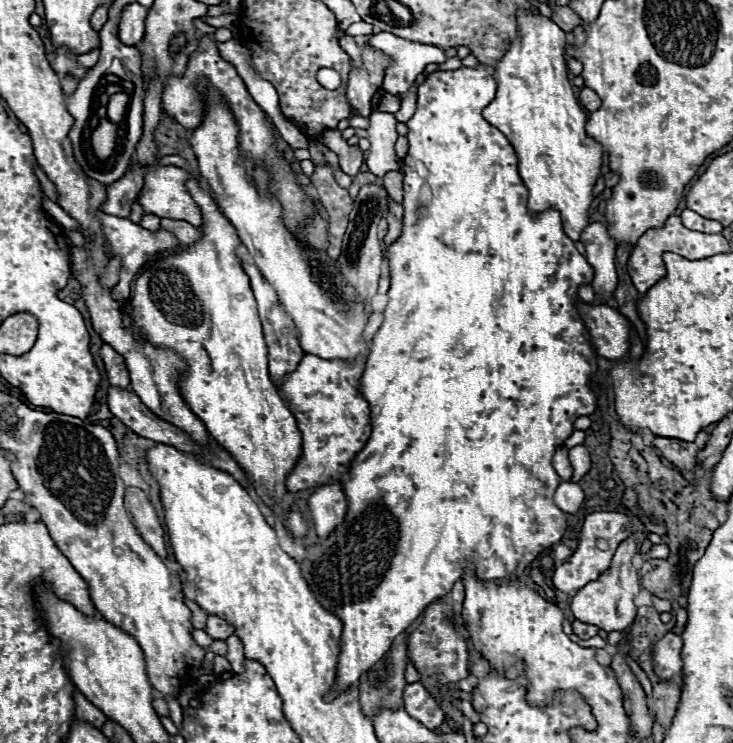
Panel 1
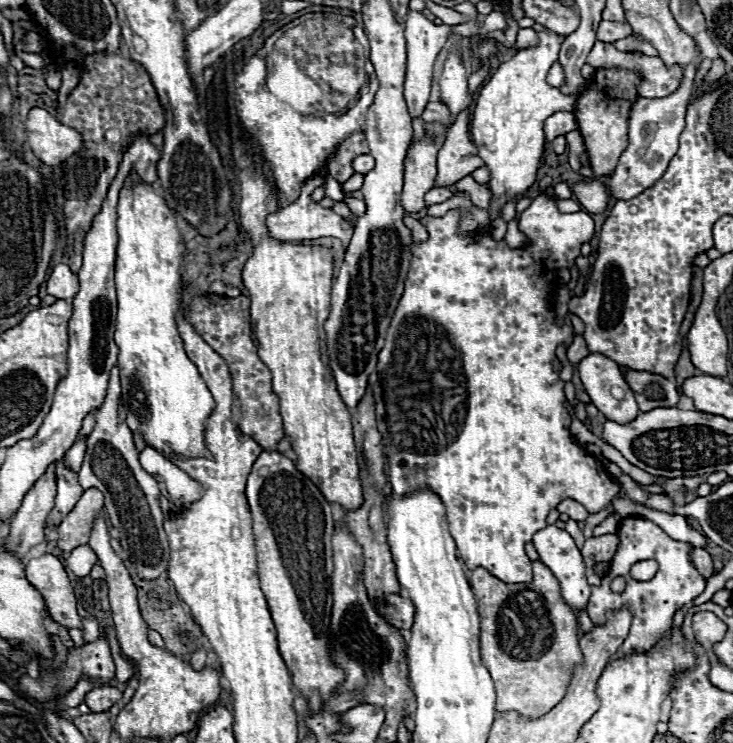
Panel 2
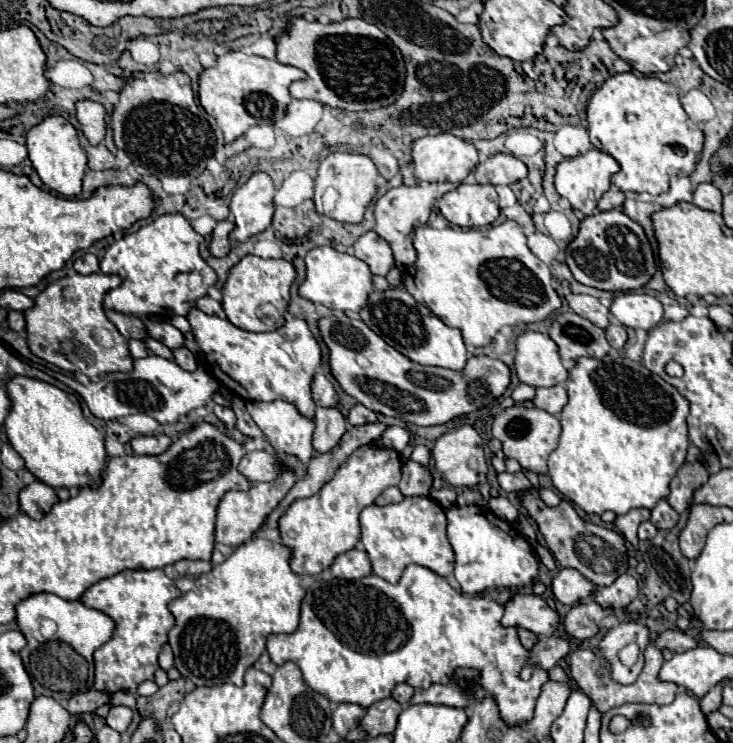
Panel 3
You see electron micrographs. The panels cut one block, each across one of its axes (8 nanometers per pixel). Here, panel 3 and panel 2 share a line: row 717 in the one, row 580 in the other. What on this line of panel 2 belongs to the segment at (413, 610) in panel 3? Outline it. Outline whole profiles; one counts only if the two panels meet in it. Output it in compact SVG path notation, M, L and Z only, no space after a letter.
M540 194L520 214L518 230L526 236L526 242L518 248L508 248L508 244L504 240L494 240L486 232L474 230L474 232L458 234L460 218L466 212L468 212L466 208L456 208L456 210L450 210L442 218L434 218L434 216L420 218L420 224L428 230L428 240L424 240L420 244L412 242L412 246L410 246L412 260L410 260L410 272L408 272L408 278L404 284L404 294L400 296L396 312L388 326L386 346L378 354L378 378L382 382L376 382L372 386L372 392L374 392L374 400L376 400L376 424L382 434L382 446L384 446L384 456L386 456L386 464L388 464L386 476L388 476L392 492L410 494L410 492L424 490L424 488L430 488L432 492L436 492L446 506L450 534L456 542L458 554L464 560L464 564L470 570L486 568L490 574L494 574L496 578L500 578L506 584L528 584L532 580L532 562L528 560L524 546L526 546L526 542L530 542L530 536L534 532L538 532L546 526L548 512L554 510L566 498L584 504L584 508L590 514L596 514L604 508L612 508L612 512L622 518L628 518L628 516L648 518L648 520L656 522L670 538L680 540L680 542L690 542L694 546L704 546L706 538L700 532L696 532L694 528L690 528L686 524L684 516L650 510L644 504L634 504L626 498L620 498L620 486L612 482L612 478L606 474L602 462L598 462L594 456L590 456L582 446L576 446L572 440L572 434L568 432L572 416L568 414L568 410L564 406L564 402L566 402L564 382L558 378L558 372L554 370L554 360L556 360L556 348L560 344L572 344L574 332L568 324L558 326L558 318L556 318L556 312L552 310L550 298L552 298L552 284L554 284L554 280L558 280L558 272L562 268L570 270L574 266L574 260L580 256L580 246L584 242L588 242L594 234L594 220L590 218L590 214L584 210L572 212L572 214L562 214L562 212L558 212L554 198Z

